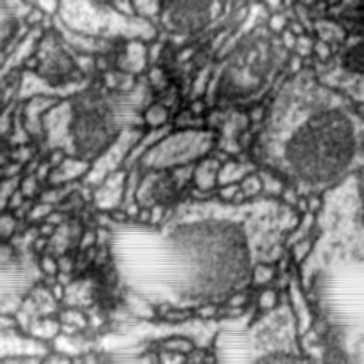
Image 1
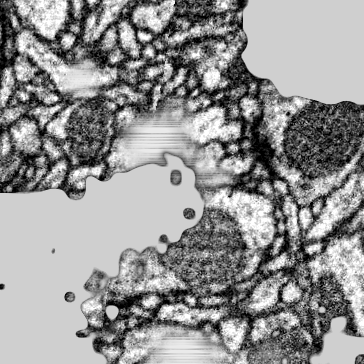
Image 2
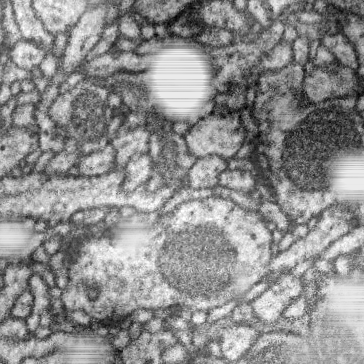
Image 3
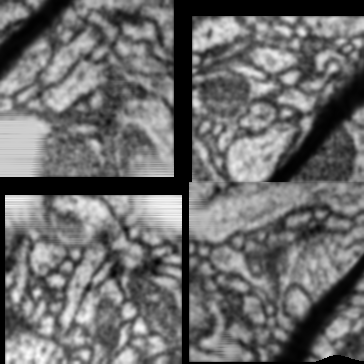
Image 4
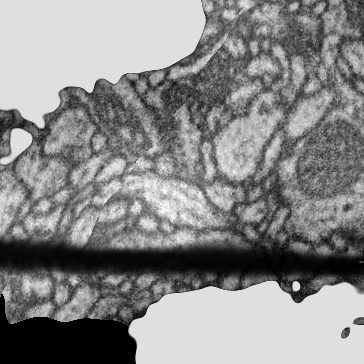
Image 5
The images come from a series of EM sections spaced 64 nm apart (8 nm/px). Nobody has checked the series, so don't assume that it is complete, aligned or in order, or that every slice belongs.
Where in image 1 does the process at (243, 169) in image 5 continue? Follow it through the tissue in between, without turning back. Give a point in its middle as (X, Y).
(178, 148)

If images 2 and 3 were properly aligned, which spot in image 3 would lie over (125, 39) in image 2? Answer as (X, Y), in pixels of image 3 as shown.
(127, 26)

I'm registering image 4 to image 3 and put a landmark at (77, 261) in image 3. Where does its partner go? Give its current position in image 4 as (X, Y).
(287, 275)

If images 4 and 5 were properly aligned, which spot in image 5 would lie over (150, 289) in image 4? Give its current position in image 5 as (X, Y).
(121, 117)

